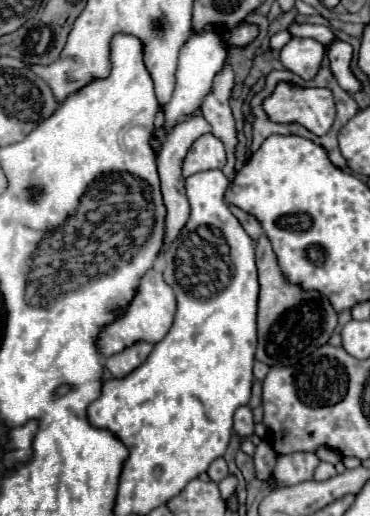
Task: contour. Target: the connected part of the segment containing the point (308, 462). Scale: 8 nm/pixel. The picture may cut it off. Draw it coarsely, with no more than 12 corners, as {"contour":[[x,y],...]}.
{"contour":[[314,453],[278,455],[278,485],[296,485],[314,475]]}

